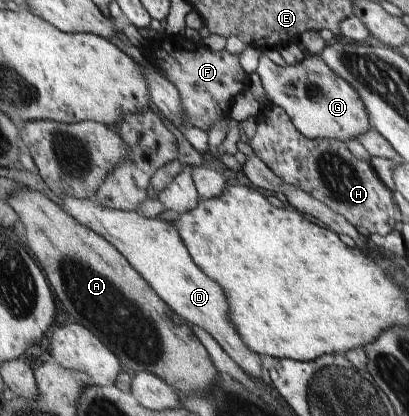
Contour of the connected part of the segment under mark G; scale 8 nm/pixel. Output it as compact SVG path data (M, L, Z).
M259 49L261 55L257 73L264 84L270 104L283 107L305 137L349 141L357 140L361 133L373 130L359 93L345 79L333 73L325 65L325 61L317 56L307 56L299 64L289 61L287 66L281 67L265 53L266 50Z

